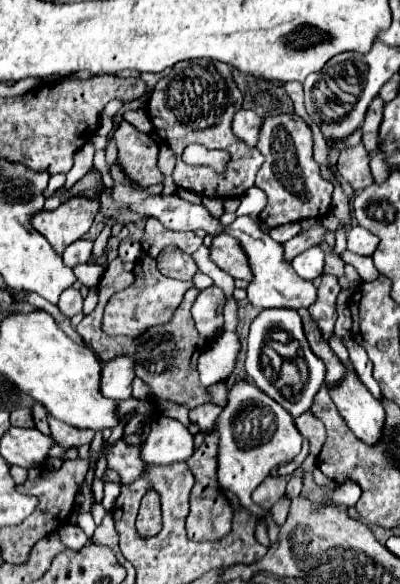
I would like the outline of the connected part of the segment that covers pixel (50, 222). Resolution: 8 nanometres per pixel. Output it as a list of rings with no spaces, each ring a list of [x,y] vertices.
[[[71,198],[53,212],[35,214],[31,218],[31,226],[47,238],[57,254],[63,254],[69,244],[81,240],[89,232],[97,208],[99,206],[93,200]]]

